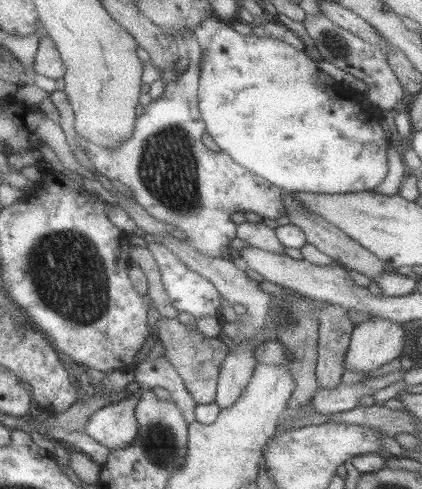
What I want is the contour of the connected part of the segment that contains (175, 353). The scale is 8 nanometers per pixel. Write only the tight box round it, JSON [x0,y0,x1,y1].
[157,317,230,405]

